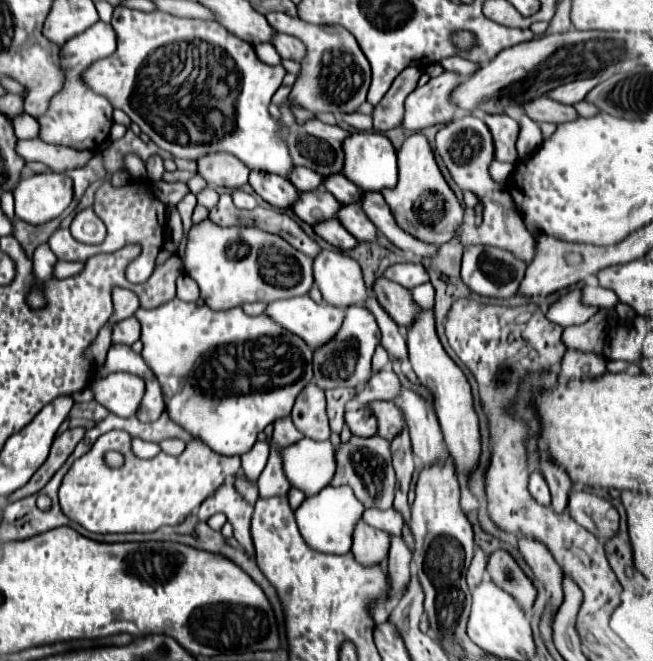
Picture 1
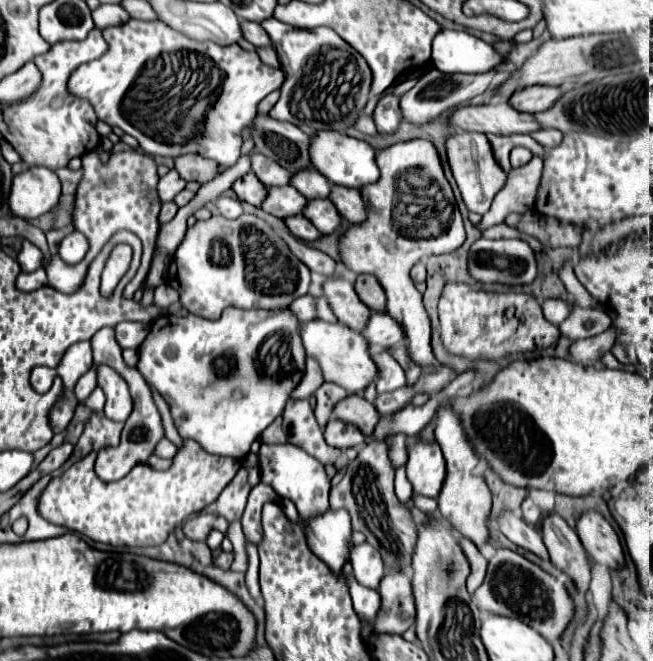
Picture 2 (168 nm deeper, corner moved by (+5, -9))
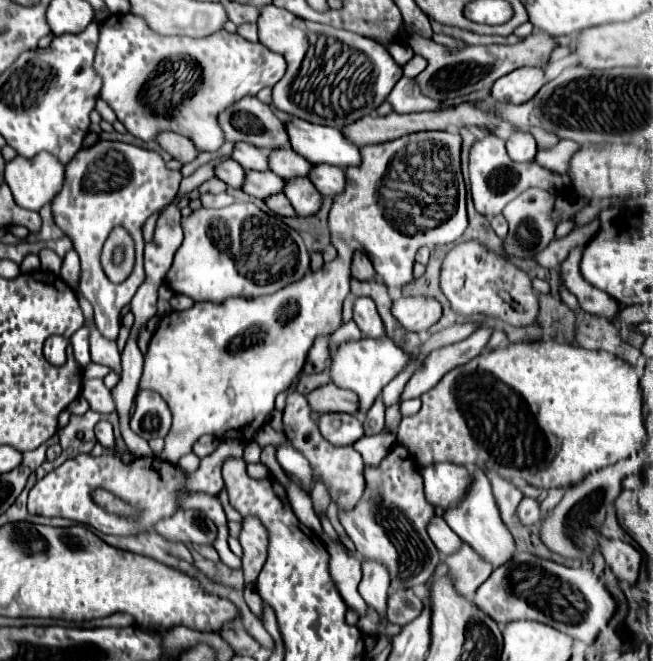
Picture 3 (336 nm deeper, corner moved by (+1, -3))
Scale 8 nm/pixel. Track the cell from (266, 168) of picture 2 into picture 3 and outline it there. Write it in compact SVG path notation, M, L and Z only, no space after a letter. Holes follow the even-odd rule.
M237 142L233 146L231 158L239 162L245 170L269 170L267 166L267 152L257 150L257 146L249 146L245 142Z

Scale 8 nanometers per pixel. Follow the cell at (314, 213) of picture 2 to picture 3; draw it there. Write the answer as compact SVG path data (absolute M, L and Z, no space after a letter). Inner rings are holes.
M289 178L285 180L285 192L283 192L295 212L299 216L315 214L321 206L321 194L311 186L309 178Z

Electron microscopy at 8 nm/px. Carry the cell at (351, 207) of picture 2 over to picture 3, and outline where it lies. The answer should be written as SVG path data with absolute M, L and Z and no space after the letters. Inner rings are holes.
M313 166L309 180L323 196L335 196L345 188L345 172L339 166Z

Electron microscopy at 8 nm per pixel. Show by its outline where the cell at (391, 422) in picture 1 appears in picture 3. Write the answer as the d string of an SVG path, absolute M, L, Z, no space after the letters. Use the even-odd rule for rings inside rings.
M333 382L309 392L307 402L309 402L309 408L319 414L325 414L325 412L355 414L357 412L357 396L351 394L349 390L337 388Z

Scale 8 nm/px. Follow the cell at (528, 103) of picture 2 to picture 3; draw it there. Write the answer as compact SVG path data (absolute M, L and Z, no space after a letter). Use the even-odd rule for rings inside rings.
M519 68L503 78L499 78L491 86L491 98L497 102L513 102L523 104L531 100L537 90L547 82L545 74L537 68Z

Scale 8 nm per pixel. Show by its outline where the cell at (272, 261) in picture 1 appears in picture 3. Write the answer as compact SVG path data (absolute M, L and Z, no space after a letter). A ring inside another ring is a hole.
M235 202L219 210L193 210L191 216L181 220L181 228L185 238L179 250L175 252L175 260L165 276L165 282L175 294L185 294L195 302L221 302L231 296L255 298L261 294L273 294L289 282L303 278L303 274L309 270L309 252L305 248L303 238L281 218L265 214L251 202Z

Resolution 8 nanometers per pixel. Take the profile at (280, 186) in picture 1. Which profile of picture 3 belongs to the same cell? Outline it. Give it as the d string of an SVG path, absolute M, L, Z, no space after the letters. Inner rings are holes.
M223 160L221 164L217 164L215 168L215 176L219 180L223 180L225 184L233 186L233 188L241 188L243 178L245 178L245 170L235 162L235 160Z

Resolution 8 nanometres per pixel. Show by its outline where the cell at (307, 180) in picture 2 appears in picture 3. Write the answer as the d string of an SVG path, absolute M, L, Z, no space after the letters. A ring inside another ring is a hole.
M291 148L285 150L271 150L269 152L269 170L281 178L295 178L307 176L311 170L311 162L301 158Z

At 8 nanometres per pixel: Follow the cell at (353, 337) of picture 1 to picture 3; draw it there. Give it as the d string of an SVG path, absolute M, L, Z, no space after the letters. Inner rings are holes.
M407 296L393 302L393 316L413 332L427 332L433 324L439 322L443 308L435 298L417 298Z

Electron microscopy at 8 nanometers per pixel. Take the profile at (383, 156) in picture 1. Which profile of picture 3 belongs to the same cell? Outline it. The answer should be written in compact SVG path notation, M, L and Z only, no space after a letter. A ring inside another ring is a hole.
M291 118L285 124L291 148L307 158L311 164L333 164L339 168L357 166L361 162L359 148L351 144L341 130Z

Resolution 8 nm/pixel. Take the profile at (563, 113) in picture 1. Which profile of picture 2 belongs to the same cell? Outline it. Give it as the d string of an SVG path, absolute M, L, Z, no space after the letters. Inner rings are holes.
M509 102L457 108L451 122L461 130L491 134L531 134L541 130L533 114L517 112Z

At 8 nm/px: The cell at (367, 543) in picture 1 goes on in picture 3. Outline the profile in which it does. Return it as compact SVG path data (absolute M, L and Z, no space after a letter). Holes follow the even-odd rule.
M363 560L363 580L359 584L359 594L377 614L387 614L389 574L383 564Z

